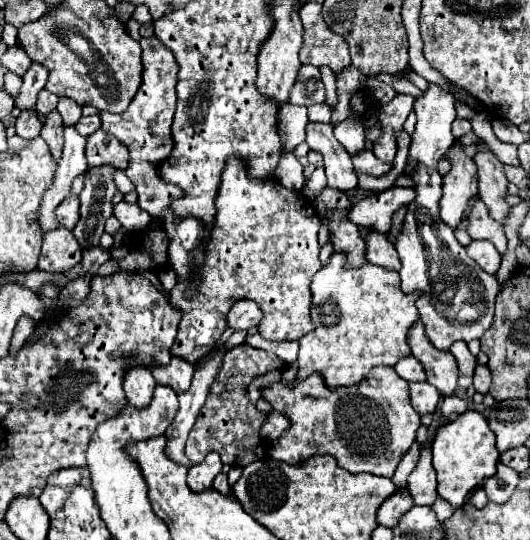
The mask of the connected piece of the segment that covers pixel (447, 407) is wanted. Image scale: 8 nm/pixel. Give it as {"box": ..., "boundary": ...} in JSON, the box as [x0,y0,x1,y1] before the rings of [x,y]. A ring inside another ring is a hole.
{"box":[441,396,467,418],"boundary":[[[447,396],[441,404],[441,412],[445,418],[453,418],[459,416],[463,412],[467,412],[467,400],[459,398],[459,396]]]}

